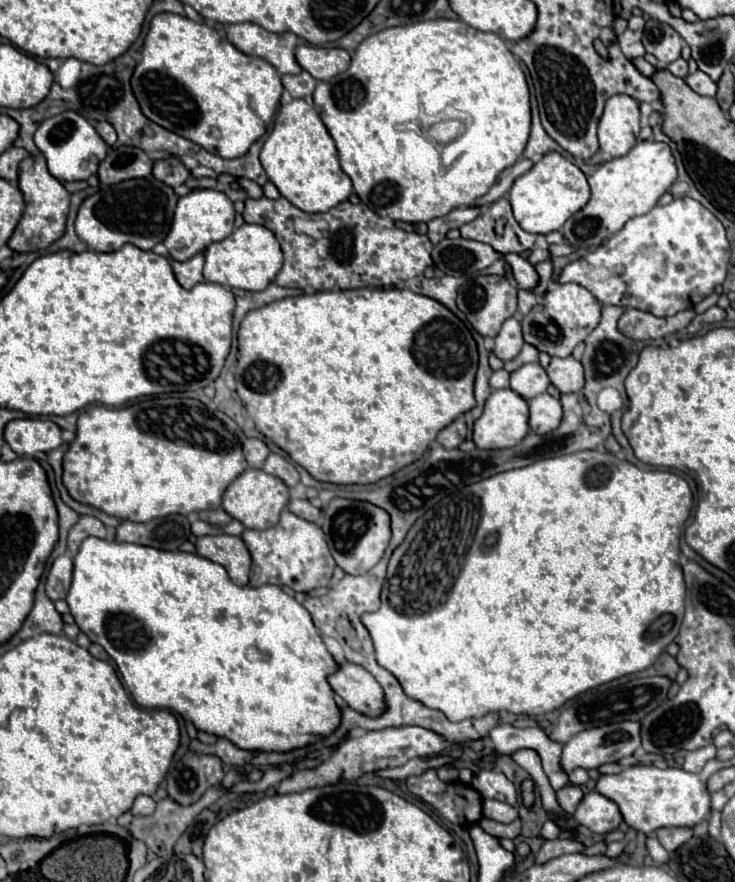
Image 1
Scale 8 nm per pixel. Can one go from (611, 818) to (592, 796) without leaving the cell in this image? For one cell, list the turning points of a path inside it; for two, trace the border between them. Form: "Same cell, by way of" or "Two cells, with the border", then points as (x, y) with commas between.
Same cell, by way of (598, 811)

